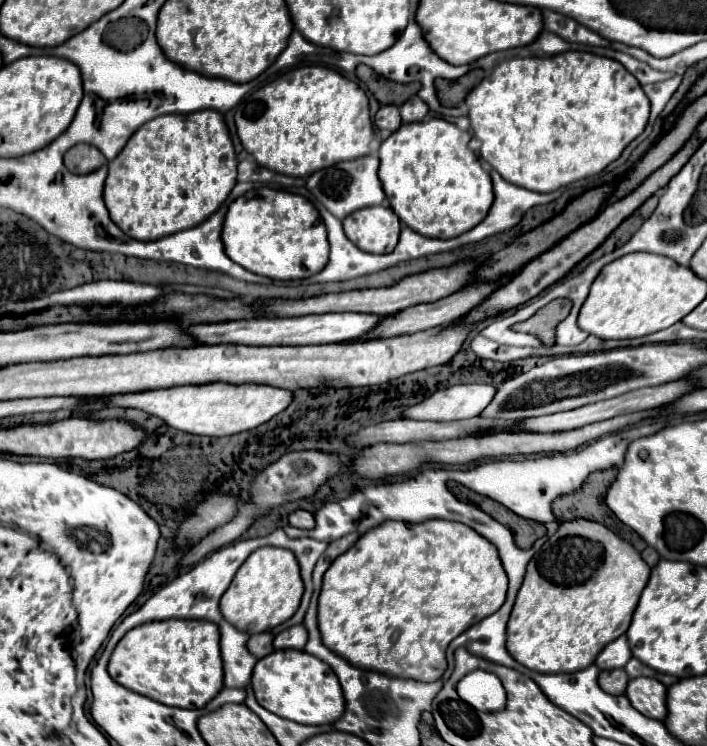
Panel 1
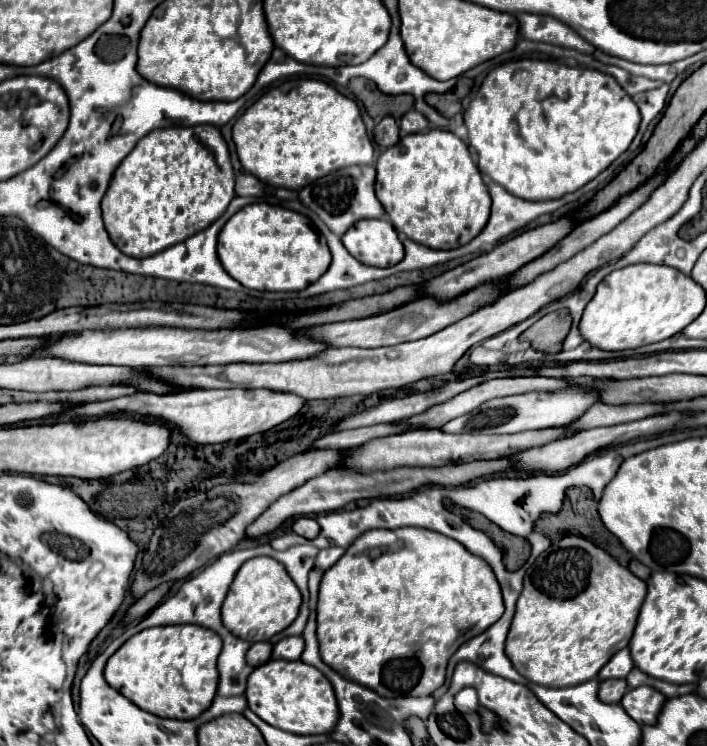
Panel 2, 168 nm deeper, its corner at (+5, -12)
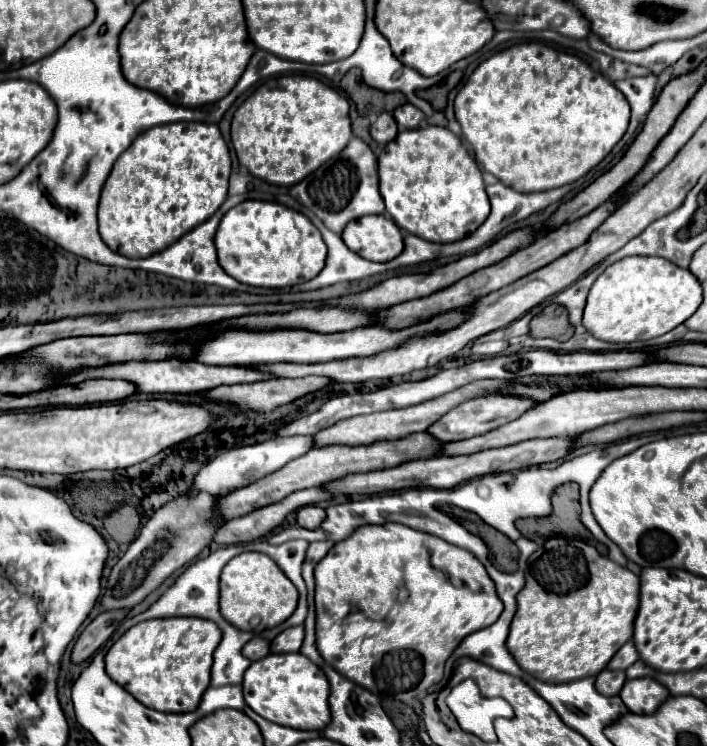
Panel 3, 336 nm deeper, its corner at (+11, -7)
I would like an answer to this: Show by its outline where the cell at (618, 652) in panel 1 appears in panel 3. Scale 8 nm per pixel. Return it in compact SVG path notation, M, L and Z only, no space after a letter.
M628 641L608 663L608 669L628 669L632 663L638 661L638 651L634 647L634 641Z

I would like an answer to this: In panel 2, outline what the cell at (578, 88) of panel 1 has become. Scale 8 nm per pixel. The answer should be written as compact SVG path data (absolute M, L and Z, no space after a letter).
M516 60L516 62L506 62L498 68L494 68L482 82L476 98L470 102L466 116L464 116L466 128L468 128L468 138L470 144L476 148L478 152L478 168L488 174L494 182L498 182L500 186L504 186L510 194L514 196L522 196L526 200L554 200L560 198L568 192L576 192L578 188L582 188L586 182L594 180L602 170L606 170L622 152L628 150L630 142L634 140L638 126L640 126L640 112L638 106L634 104L634 100L630 96L626 96L626 92L622 92L622 88L618 88L618 82L612 76L606 76L598 70L590 70L590 68L570 68L552 60Z

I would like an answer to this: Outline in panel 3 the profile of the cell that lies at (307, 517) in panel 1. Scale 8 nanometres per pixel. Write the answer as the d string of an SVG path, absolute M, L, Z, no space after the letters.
M306 505L306 507L300 507L298 509L298 525L300 527L306 527L306 529L316 529L320 527L320 523L324 521L324 515L326 511L322 507L316 507L316 505Z

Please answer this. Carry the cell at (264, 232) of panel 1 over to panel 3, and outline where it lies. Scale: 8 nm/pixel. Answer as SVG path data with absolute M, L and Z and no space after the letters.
M244 201L230 209L218 227L220 267L236 281L252 287L280 289L314 279L326 263L326 243L312 221L280 203Z

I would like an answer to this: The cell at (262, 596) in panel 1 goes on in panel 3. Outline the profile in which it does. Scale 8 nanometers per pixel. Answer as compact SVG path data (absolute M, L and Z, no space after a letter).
M240 553L220 575L220 611L226 621L242 631L262 633L284 623L298 605L298 589L284 571L264 553Z

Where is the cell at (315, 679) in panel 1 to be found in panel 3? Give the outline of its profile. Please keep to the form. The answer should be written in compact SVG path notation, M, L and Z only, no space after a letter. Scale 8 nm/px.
M270 653L254 661L244 673L244 699L264 719L292 729L324 729L330 723L328 679L302 653Z

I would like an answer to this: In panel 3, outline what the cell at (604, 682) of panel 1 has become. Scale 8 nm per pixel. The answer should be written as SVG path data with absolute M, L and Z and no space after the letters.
M604 669L604 671L596 677L596 689L598 689L602 695L606 695L606 697L618 695L624 683L626 683L626 673L624 673L624 671Z

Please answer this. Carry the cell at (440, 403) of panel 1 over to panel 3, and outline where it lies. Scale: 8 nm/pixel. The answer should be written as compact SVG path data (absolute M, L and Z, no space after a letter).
M296 435L296 437L274 437L256 445L246 445L230 451L218 453L210 463L206 463L194 477L192 487L188 489L188 495L198 495L200 491L210 495L228 495L240 487L246 487L248 483L254 483L256 479L262 479L264 475L270 475L272 471L284 467L288 461L302 457L306 451L312 449L312 437Z

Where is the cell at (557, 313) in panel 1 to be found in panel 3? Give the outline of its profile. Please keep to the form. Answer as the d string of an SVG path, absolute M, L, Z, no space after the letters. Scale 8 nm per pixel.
M556 303L544 307L544 311L530 321L530 335L568 341L574 335L574 327L568 323L568 311Z

